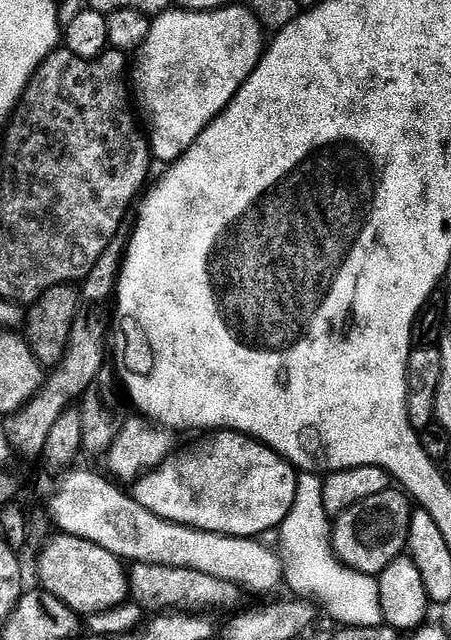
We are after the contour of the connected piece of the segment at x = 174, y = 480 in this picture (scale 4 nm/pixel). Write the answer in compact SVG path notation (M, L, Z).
M237 430L214 432L203 438L206 438L203 442L198 442L179 454L171 453L163 457L153 469L146 472L151 474L144 475L135 484L134 490L132 489L135 500L148 508L148 512L164 520L179 522L182 526L195 526L197 530L207 530L213 534L254 538L262 536L258 534L272 529L273 526L274 529L281 527L294 502L295 488L298 487L295 467L257 438L252 438L249 434L239 434Z

